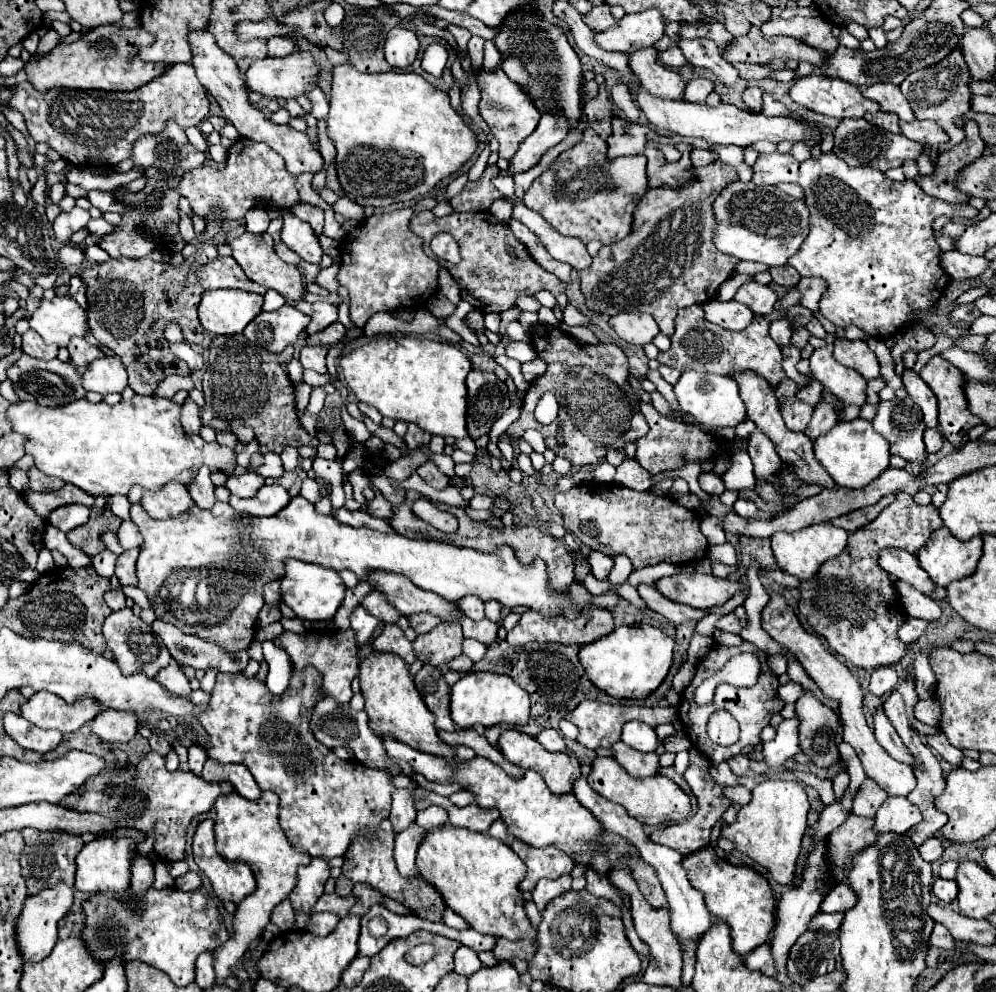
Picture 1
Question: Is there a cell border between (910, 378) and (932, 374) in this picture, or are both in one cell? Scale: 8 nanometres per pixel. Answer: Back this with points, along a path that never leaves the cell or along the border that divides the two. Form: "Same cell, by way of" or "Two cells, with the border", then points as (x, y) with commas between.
Two cells, with the border (919, 374), (919, 376), (921, 376), (921, 378), (929, 385), (929, 388), (933, 391), (933, 394), (935, 394), (935, 396), (937, 397), (938, 427)

